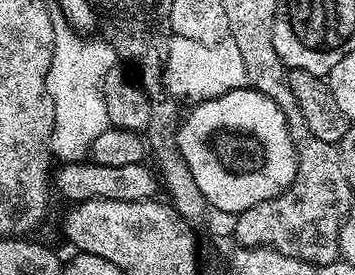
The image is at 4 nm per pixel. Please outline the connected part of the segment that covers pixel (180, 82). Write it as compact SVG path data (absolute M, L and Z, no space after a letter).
M173 35L169 38L169 54L165 60L165 83L171 87L171 93L182 102L200 103L210 101L219 95L229 93L232 89L246 88L245 72L243 71L243 59L239 55L239 47L235 47L232 39L217 41L214 45L199 43L195 39L183 39Z

